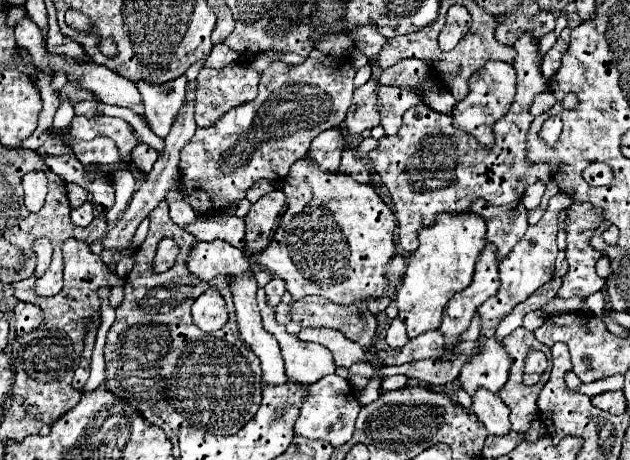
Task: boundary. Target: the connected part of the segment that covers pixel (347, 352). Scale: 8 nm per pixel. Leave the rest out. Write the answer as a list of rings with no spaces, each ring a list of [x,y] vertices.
[[[305,327],[297,335],[301,341],[313,341],[325,345],[335,359],[337,367],[351,367],[357,361],[367,361],[365,351],[349,341],[341,331],[331,329],[331,327]]]

